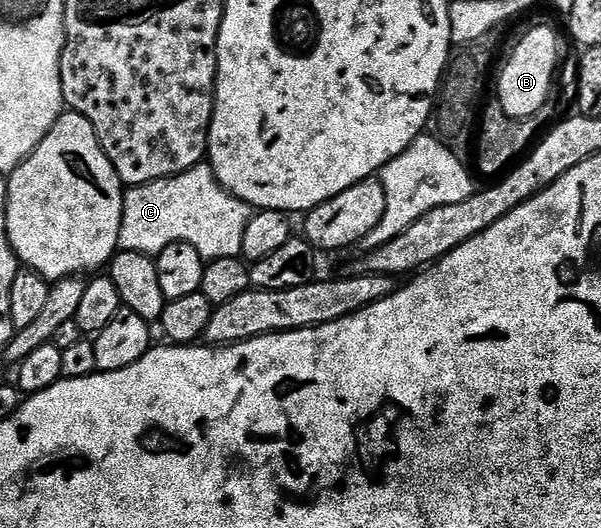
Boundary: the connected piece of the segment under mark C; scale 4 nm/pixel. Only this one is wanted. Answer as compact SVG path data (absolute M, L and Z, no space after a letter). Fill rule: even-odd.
M200 162L176 176L124 191L119 248L125 252L144 252L154 258L165 246L180 240L198 250L207 262L242 257L245 226L252 215L245 201L220 186L210 163Z

